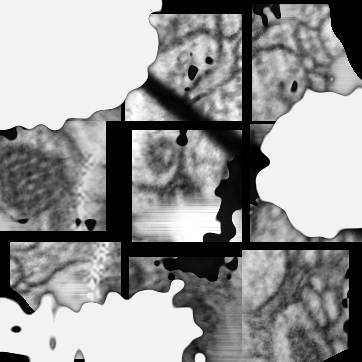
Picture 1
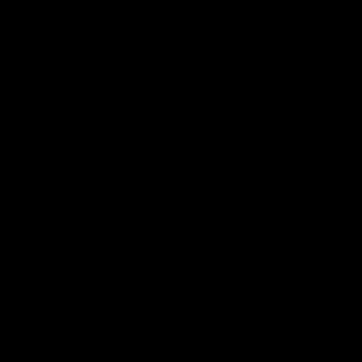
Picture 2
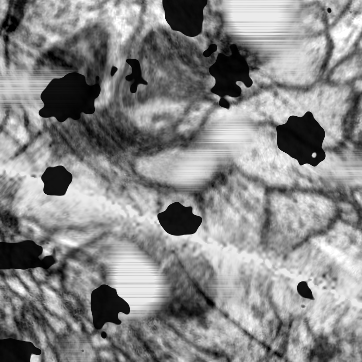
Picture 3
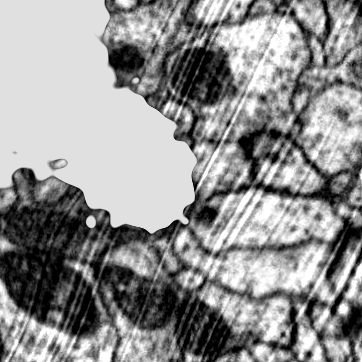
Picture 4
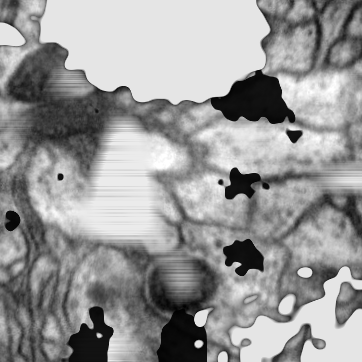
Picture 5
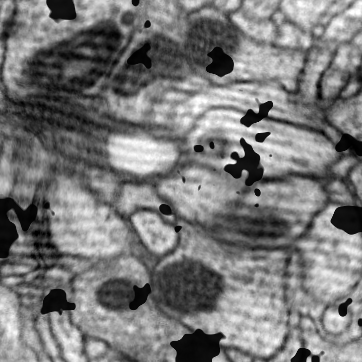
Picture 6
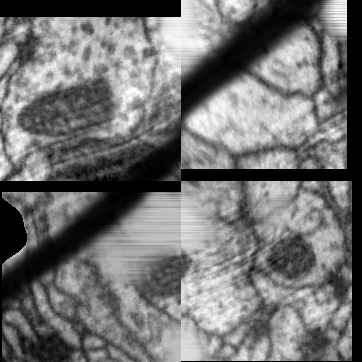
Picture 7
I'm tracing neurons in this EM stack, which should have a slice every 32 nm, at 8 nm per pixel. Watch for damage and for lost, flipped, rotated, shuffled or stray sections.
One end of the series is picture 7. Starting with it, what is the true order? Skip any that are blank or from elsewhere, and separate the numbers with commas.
7, 3, 5, 4, 6, 1

